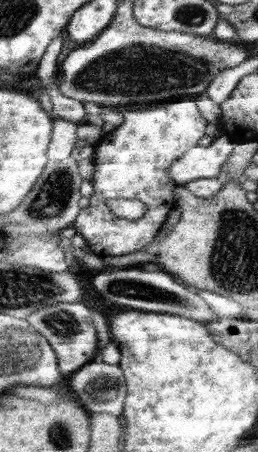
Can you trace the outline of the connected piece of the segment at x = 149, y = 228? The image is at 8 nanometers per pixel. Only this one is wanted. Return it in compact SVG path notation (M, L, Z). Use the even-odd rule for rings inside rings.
M196 98L171 99L163 105L146 107L144 110L123 110L124 122L111 133L103 134L101 140L94 146L95 173L93 174L94 194L89 205L81 210L73 227L77 234L85 240L89 250L100 256L122 256L144 250L157 239L160 230L167 224L168 214L177 207L175 188L179 184L172 178L170 167L184 156L211 131L207 118L200 112ZM127 198L140 200L147 205L147 211L138 220L127 220L116 216L108 206L108 200Z

